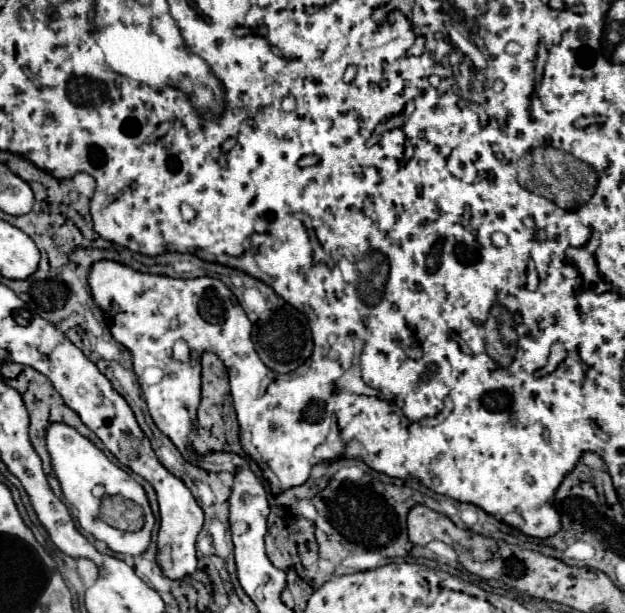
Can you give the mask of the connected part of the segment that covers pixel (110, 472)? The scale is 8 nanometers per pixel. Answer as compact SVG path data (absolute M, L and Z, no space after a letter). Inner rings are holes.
M51 424L47 428L47 452L49 452L51 464L53 464L53 472L55 472L57 480L59 480L59 484L61 484L63 496L67 498L67 502L73 508L77 508L79 526L85 532L93 534L97 540L105 542L117 554L137 556L137 554L145 552L145 548L149 546L149 540L151 540L153 524L155 524L155 518L151 514L145 490L125 470L121 470L119 466L115 466L91 440L87 440L85 436L81 436L75 428L69 428L67 424ZM97 484L105 486L105 494L107 496L121 494L125 498L131 498L133 502L141 502L141 506L145 508L145 526L141 530L137 530L137 532L123 532L123 530L111 528L109 524L101 522L101 518L99 518L99 498L95 498L91 494L91 490Z

